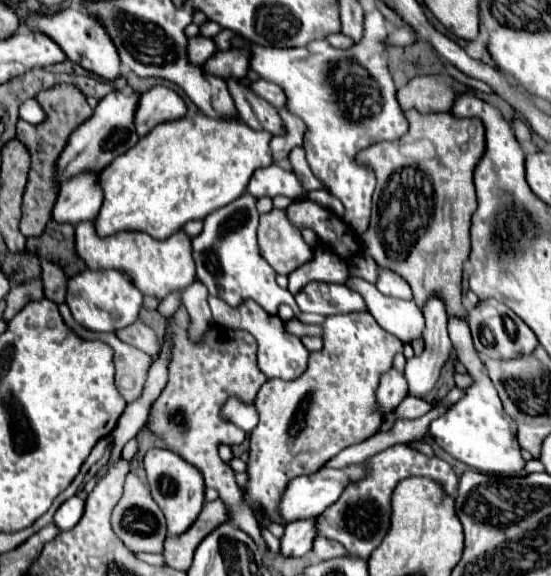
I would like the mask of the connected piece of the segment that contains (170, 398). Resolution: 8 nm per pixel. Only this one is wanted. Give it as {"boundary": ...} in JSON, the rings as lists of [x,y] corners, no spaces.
{"boundary":[[[180,307],[172,315],[172,329],[174,329],[174,349],[168,367],[170,379],[162,395],[154,401],[150,409],[148,417],[150,431],[158,435],[170,451],[178,453],[180,457],[184,457],[188,463],[192,463],[202,471],[206,487],[214,487],[220,493],[220,499],[228,505],[230,523],[246,531],[266,553],[268,545],[260,535],[258,523],[252,517],[252,511],[248,511],[248,507],[244,507],[244,503],[240,501],[242,491],[234,481],[234,471],[218,455],[218,445],[222,443],[230,447],[240,445],[246,437],[244,431],[220,419],[220,409],[226,403],[226,399],[236,395],[244,403],[254,403],[258,389],[268,381],[268,377],[258,369],[256,363],[256,339],[248,331],[234,331],[234,337],[226,337],[224,329],[212,327],[206,333],[204,343],[192,345],[186,333],[188,313],[184,307]]]}

